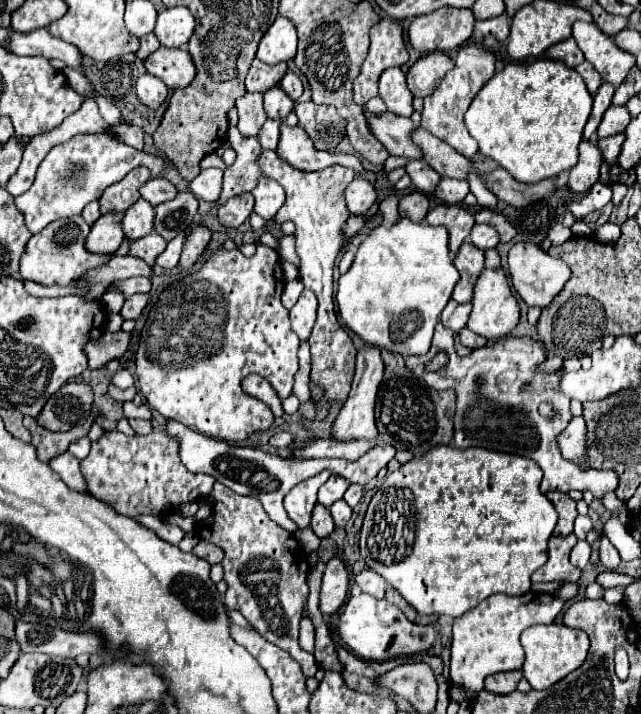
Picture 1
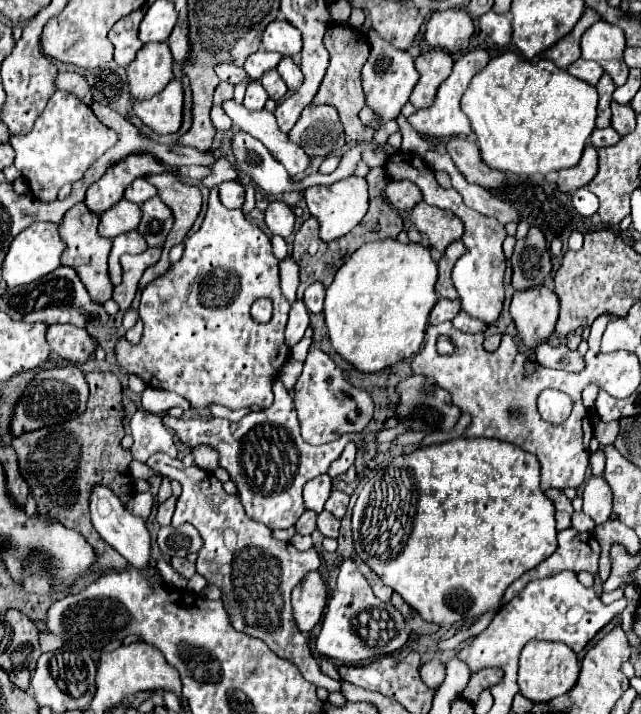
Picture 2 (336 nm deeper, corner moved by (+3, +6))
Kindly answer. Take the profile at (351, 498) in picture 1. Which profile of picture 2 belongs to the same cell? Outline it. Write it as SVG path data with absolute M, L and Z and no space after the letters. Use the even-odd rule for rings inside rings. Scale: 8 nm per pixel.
M334 490L334 492L330 494L330 498L326 500L326 504L324 504L324 510L330 512L334 518L342 520L344 514L346 514L346 508L348 508L348 500L350 500L348 494L344 494L344 492L340 492L340 490Z

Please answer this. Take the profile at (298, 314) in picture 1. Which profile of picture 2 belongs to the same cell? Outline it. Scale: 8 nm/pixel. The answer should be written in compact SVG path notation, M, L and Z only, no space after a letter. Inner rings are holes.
M314 282L304 292L304 304L310 312L322 312L324 310L324 292L326 288L320 282Z

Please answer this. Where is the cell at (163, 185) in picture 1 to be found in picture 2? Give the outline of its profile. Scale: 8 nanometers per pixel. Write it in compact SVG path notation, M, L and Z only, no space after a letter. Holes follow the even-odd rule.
M144 178L134 180L124 192L124 198L134 202L134 204L144 204L146 200L150 200L154 196L156 196L156 188L152 184L148 184Z

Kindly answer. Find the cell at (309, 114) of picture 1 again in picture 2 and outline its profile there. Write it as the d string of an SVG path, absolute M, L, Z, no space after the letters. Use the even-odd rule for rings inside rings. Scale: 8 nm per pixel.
M306 106L298 124L290 132L290 140L302 146L302 150L316 156L330 156L346 146L346 134L332 106Z

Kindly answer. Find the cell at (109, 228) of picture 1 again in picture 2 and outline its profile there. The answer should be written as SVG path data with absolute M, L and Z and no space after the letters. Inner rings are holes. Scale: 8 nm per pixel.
M76 204L74 208L70 208L62 222L60 222L60 234L62 234L62 242L66 244L64 252L62 252L62 264L64 266L74 266L74 270L78 270L78 276L82 278L82 284L86 286L90 298L98 304L106 302L112 298L112 282L108 276L108 254L110 254L110 246L112 240L102 238L98 234L98 222L100 218L96 214L92 214L84 204Z

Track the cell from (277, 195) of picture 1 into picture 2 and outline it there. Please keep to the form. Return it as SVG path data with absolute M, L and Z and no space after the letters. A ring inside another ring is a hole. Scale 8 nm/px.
M270 202L270 206L266 208L266 224L272 234L288 238L294 232L294 222L294 212L284 202Z

